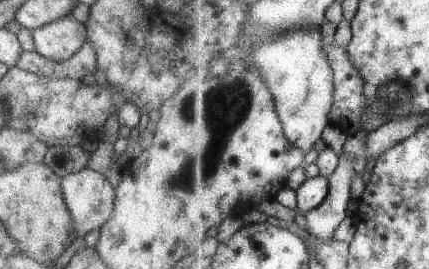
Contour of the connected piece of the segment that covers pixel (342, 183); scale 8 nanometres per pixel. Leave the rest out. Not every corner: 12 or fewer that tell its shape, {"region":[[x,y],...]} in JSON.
{"region":[[342,151],[330,193],[301,213],[307,230],[334,240],[347,221],[354,159]]}

